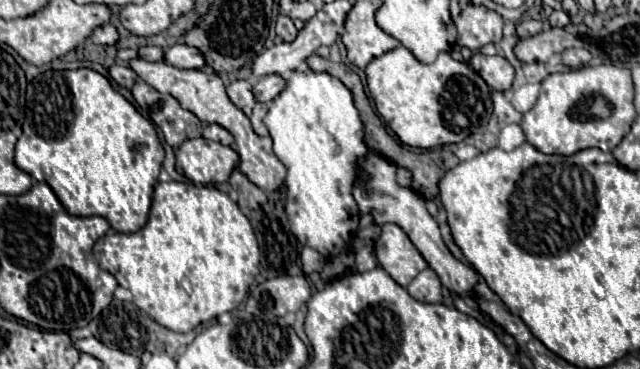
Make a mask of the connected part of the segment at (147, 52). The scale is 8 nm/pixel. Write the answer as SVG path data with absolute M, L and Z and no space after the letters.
M144 46L138 52L140 52L140 58L144 58L148 62L160 62L160 60L164 60L164 50L158 48L158 46Z

